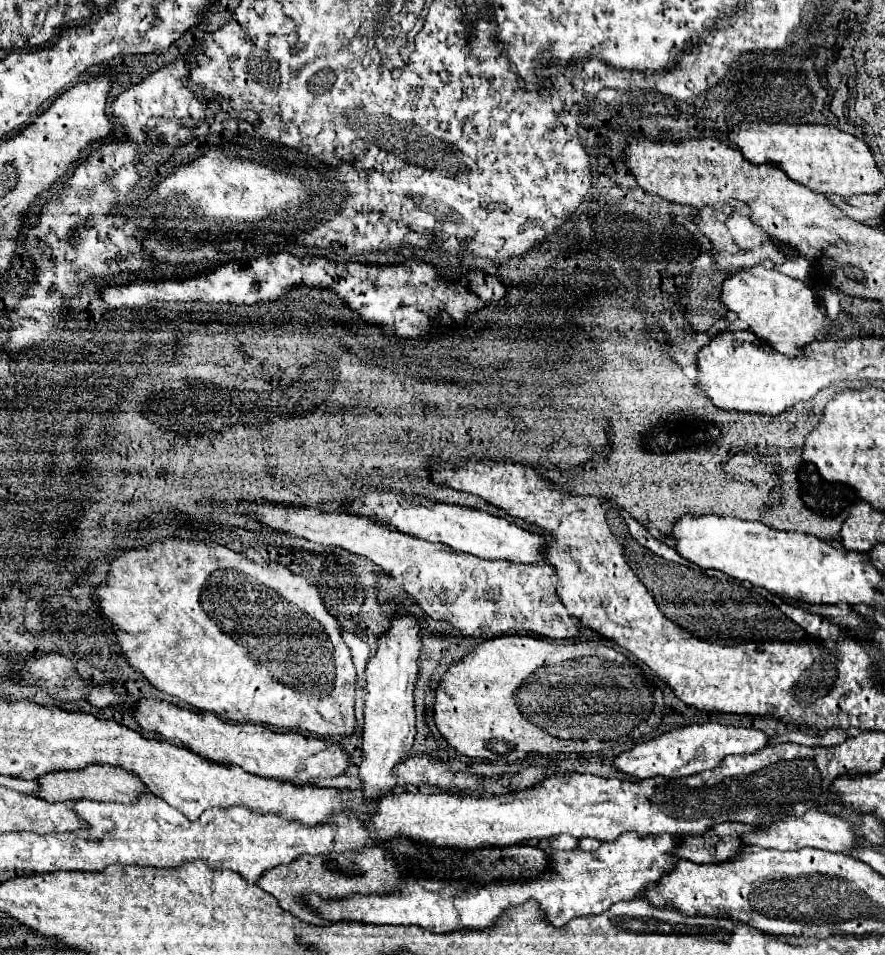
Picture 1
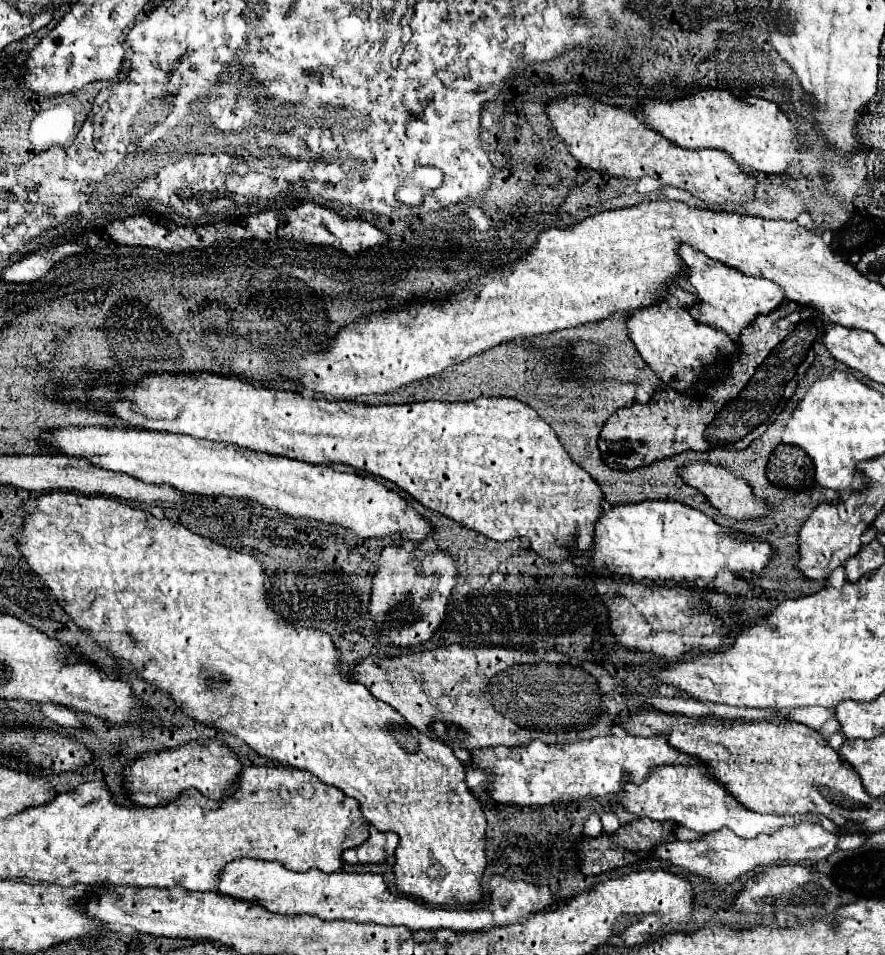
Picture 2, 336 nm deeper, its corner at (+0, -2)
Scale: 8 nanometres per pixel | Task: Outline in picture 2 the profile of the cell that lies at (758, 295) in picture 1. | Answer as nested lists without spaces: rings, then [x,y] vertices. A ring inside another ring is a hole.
[[[684,244],[678,248],[678,254],[682,256],[684,264],[688,266],[690,284],[696,288],[698,304],[694,304],[690,308],[690,314],[700,324],[706,324],[706,326],[710,326],[714,330],[720,330],[724,334],[734,330],[740,336],[742,330],[748,328],[754,322],[756,316],[770,314],[784,302],[782,288],[778,284],[774,284],[772,280],[746,276],[746,274],[742,274],[734,268],[728,268],[726,264],[722,264],[718,260],[712,260],[706,254],[696,252],[694,248],[684,246]]]

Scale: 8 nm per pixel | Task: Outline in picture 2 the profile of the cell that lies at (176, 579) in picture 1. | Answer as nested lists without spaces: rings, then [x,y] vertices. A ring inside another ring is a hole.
[[[50,492],[44,494],[38,500],[28,500],[24,506],[28,518],[24,532],[20,534],[20,550],[34,572],[40,574],[40,578],[46,582],[46,586],[52,590],[60,606],[70,614],[70,618],[80,626],[92,640],[98,642],[100,648],[108,650],[110,656],[114,656],[118,662],[128,664],[136,670],[136,674],[146,680],[150,686],[166,692],[172,696],[172,700],[182,708],[182,712],[214,730],[222,730],[228,734],[234,734],[242,742],[246,742],[254,752],[260,756],[274,760],[282,766],[306,770],[312,776],[320,778],[324,784],[340,788],[346,796],[352,796],[358,800],[362,816],[374,824],[382,832],[396,832],[400,836],[400,844],[396,848],[396,862],[394,862],[394,874],[398,890],[410,896],[418,896],[430,904],[468,904],[478,902],[482,898],[480,890],[480,876],[486,868],[486,818],[476,802],[476,798],[470,794],[466,782],[464,782],[464,766],[454,756],[454,752],[442,744],[440,740],[434,740],[426,734],[420,734],[414,730],[390,704],[374,698],[368,688],[356,680],[350,680],[350,676],[342,670],[340,662],[340,648],[332,642],[332,636],[328,632],[322,632],[318,628],[306,628],[306,626],[294,626],[286,622],[270,604],[268,590],[264,586],[266,570],[264,566],[250,554],[226,548],[222,544],[216,544],[210,538],[198,536],[184,528],[182,524],[176,524],[168,518],[156,518],[150,512],[144,512],[140,508],[132,508],[128,504],[122,504],[116,498],[104,498],[104,496],[86,496],[78,492]],[[212,678],[222,678],[216,686],[212,686]]]

